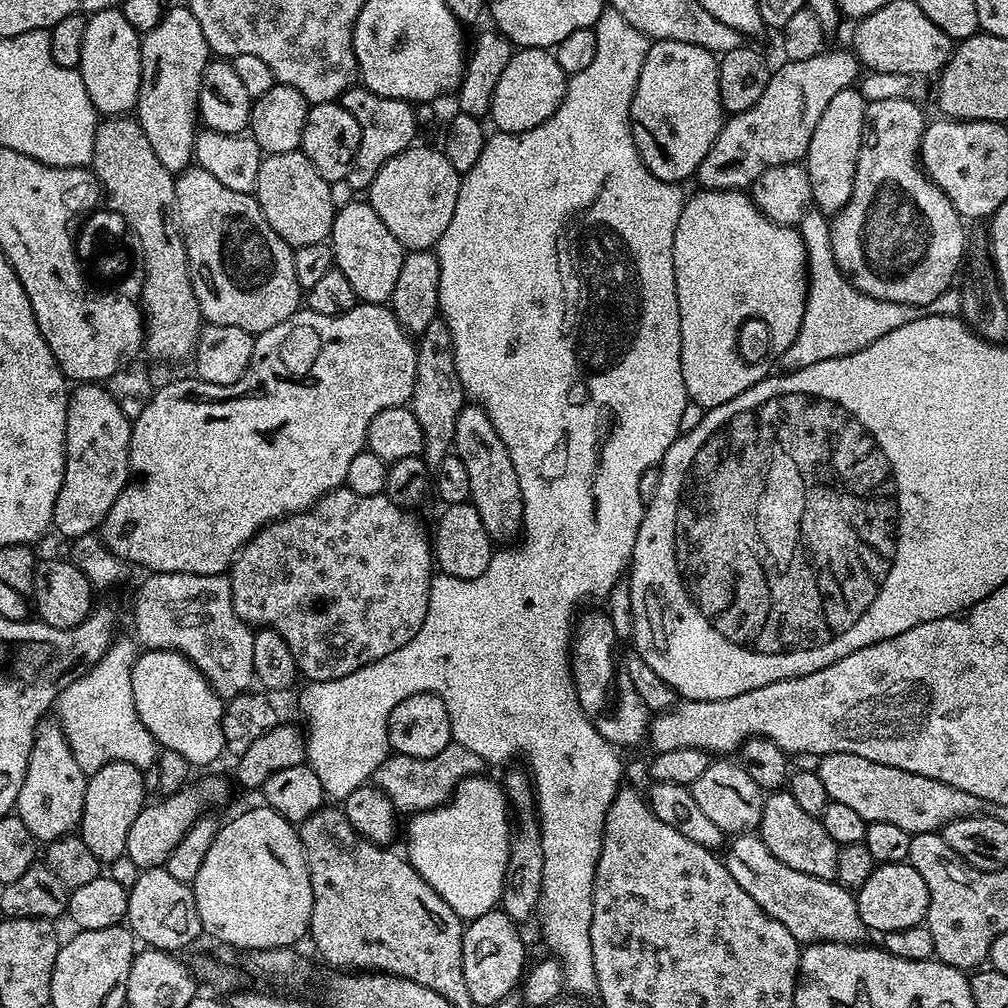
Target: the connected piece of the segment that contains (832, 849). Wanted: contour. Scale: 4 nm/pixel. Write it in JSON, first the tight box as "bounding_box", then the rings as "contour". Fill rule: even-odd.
{"bounding_box":[758,790,841,881],"contour":[[[781,790],[765,795],[758,835],[766,850],[770,850],[770,854],[774,854],[778,862],[786,862],[790,870],[835,881],[841,845],[836,844],[830,834],[826,834],[823,819],[806,814],[806,810],[802,810],[802,806],[794,802],[788,791]]]}

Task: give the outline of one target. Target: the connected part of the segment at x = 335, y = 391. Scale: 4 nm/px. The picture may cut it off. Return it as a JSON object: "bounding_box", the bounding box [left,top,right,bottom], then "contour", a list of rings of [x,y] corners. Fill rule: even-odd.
{"bounding_box":[102,302,418,576],"contour":[[[358,302],[346,314],[331,316],[307,310],[298,310],[286,322],[270,326],[270,330],[255,337],[256,345],[250,358],[250,366],[233,384],[207,384],[199,378],[176,380],[155,389],[142,414],[132,421],[132,447],[128,449],[128,467],[131,479],[118,494],[114,506],[106,514],[102,525],[103,544],[129,565],[149,568],[149,573],[189,572],[203,576],[218,576],[227,573],[232,567],[241,548],[264,527],[274,520],[291,516],[293,512],[305,512],[317,504],[328,492],[344,484],[350,470],[350,462],[356,455],[365,451],[368,443],[370,422],[374,416],[387,408],[402,408],[411,401],[414,394],[414,378],[418,370],[416,357],[417,341],[400,325],[388,304],[366,304]]]}

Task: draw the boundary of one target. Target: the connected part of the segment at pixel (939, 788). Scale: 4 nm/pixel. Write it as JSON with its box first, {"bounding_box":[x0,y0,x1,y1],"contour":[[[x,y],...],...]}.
{"bounding_box":[818,752,982,834],"contour":[[[832,752],[822,756],[818,771],[829,801],[852,807],[866,822],[890,822],[913,834],[940,832],[958,818],[978,816],[982,812],[982,801],[974,798],[974,794],[966,794],[966,790],[946,786],[946,782],[922,774],[910,774],[910,770],[882,766],[882,762],[858,754]]]}

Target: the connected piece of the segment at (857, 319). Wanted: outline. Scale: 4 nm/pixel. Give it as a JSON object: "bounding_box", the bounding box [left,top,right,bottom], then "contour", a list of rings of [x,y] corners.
{"bounding_box":[778,210,962,372],"contour":[[[810,210],[800,219],[798,231],[804,243],[806,262],[808,263],[808,297],[806,298],[806,310],[802,314],[802,326],[794,338],[794,342],[780,355],[778,361],[779,367],[784,372],[797,372],[806,366],[814,366],[814,362],[826,362],[830,358],[861,352],[866,346],[878,342],[878,338],[882,338],[882,334],[890,334],[890,330],[898,330],[898,326],[906,326],[906,322],[914,322],[924,315],[960,316],[962,294],[959,287],[956,286],[947,288],[942,294],[938,294],[938,298],[934,298],[934,302],[926,305],[886,302],[855,288],[842,274],[838,262],[834,262],[832,226],[825,213],[819,210]]]}

